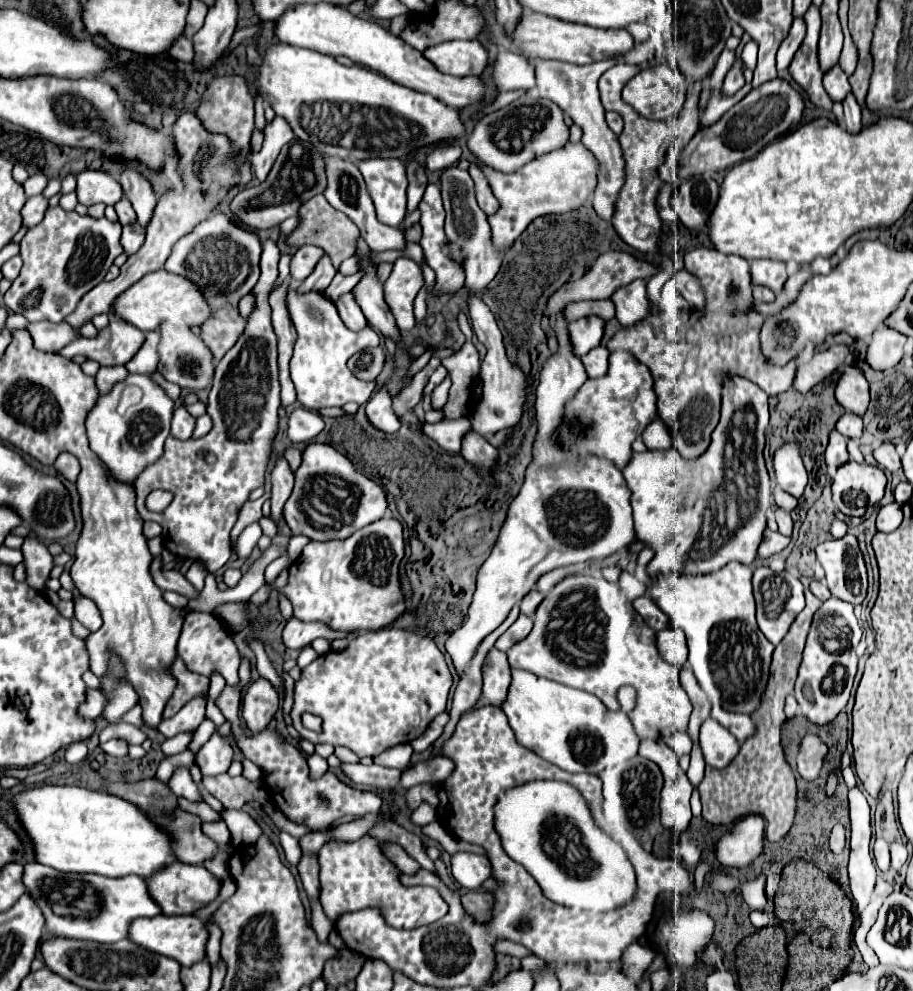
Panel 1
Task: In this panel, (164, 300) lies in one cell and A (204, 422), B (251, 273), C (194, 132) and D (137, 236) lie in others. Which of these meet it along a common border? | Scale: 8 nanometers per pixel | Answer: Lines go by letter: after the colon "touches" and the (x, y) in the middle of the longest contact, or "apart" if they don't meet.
A: apart
B: touches (198, 287)
C: touches (134, 283)
D: apart

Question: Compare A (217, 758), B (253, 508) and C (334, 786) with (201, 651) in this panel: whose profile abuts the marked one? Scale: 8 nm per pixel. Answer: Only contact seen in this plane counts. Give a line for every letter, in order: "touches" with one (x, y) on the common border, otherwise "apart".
A: apart
B: apart
C: touches (238, 675)

